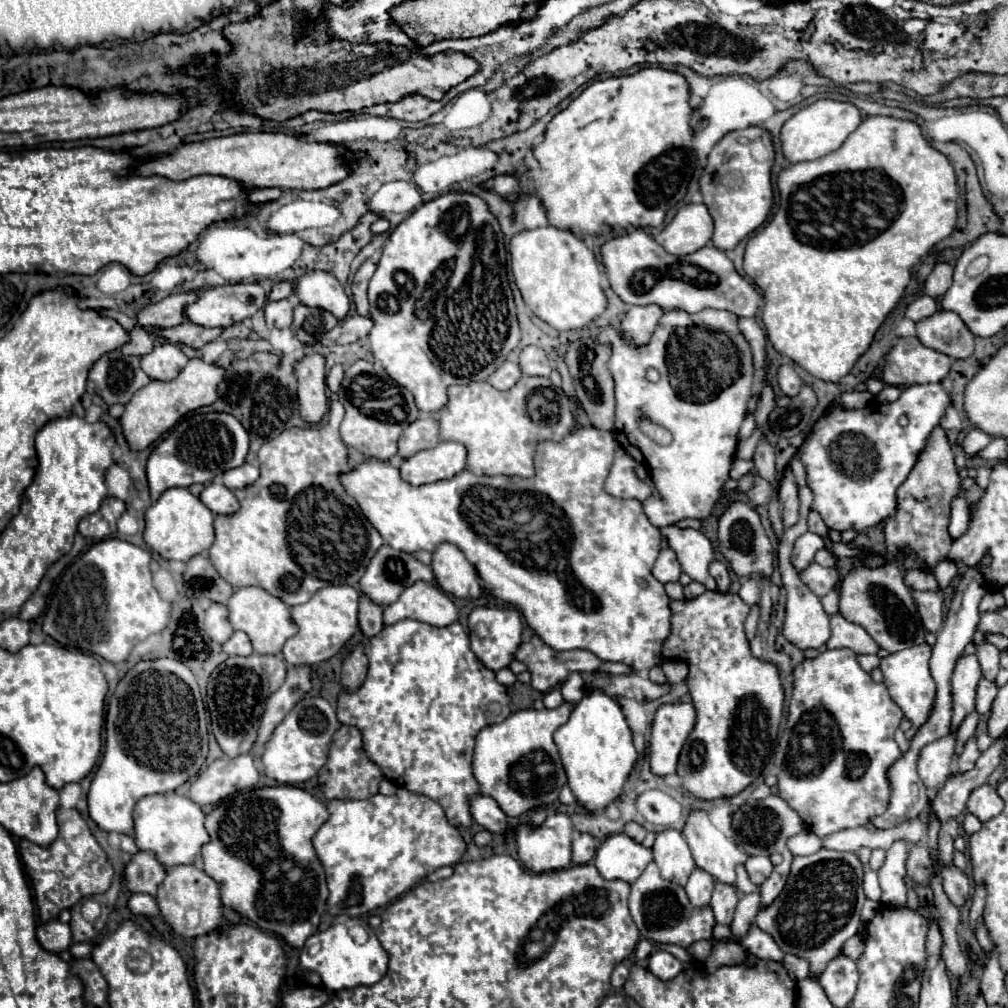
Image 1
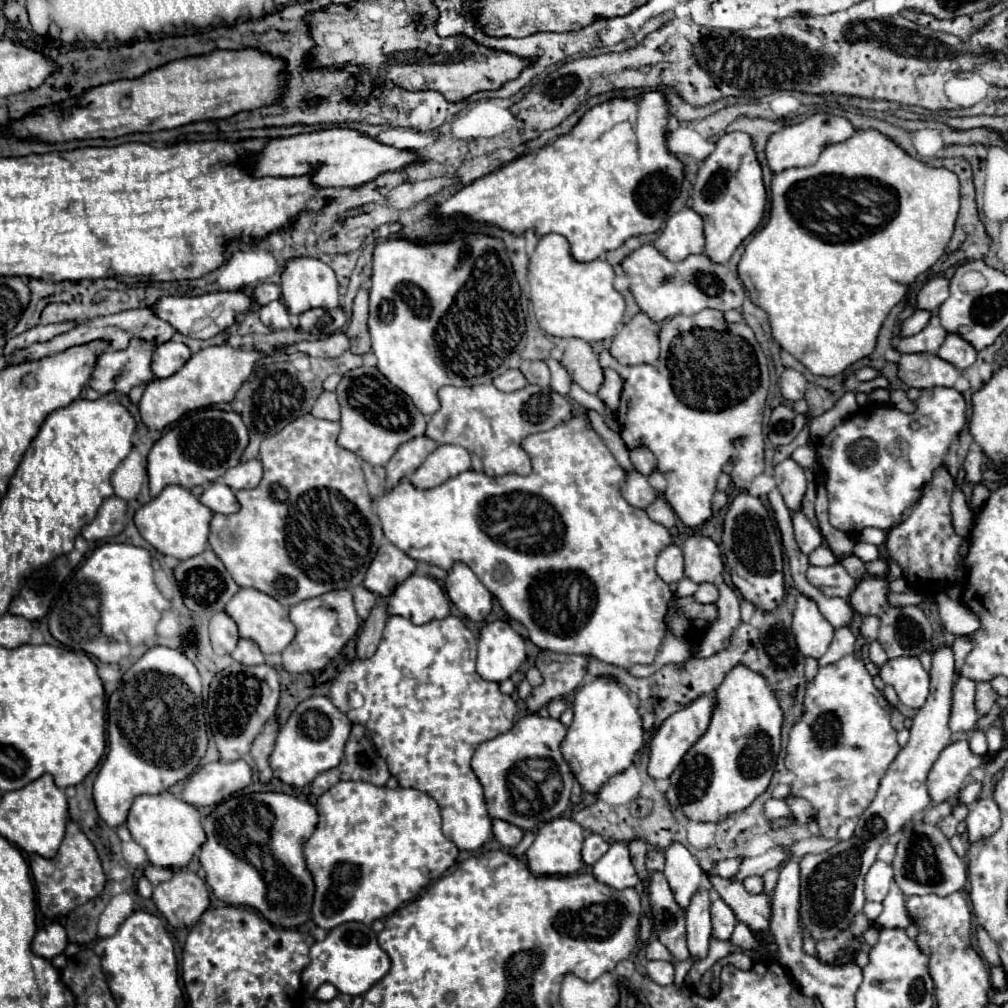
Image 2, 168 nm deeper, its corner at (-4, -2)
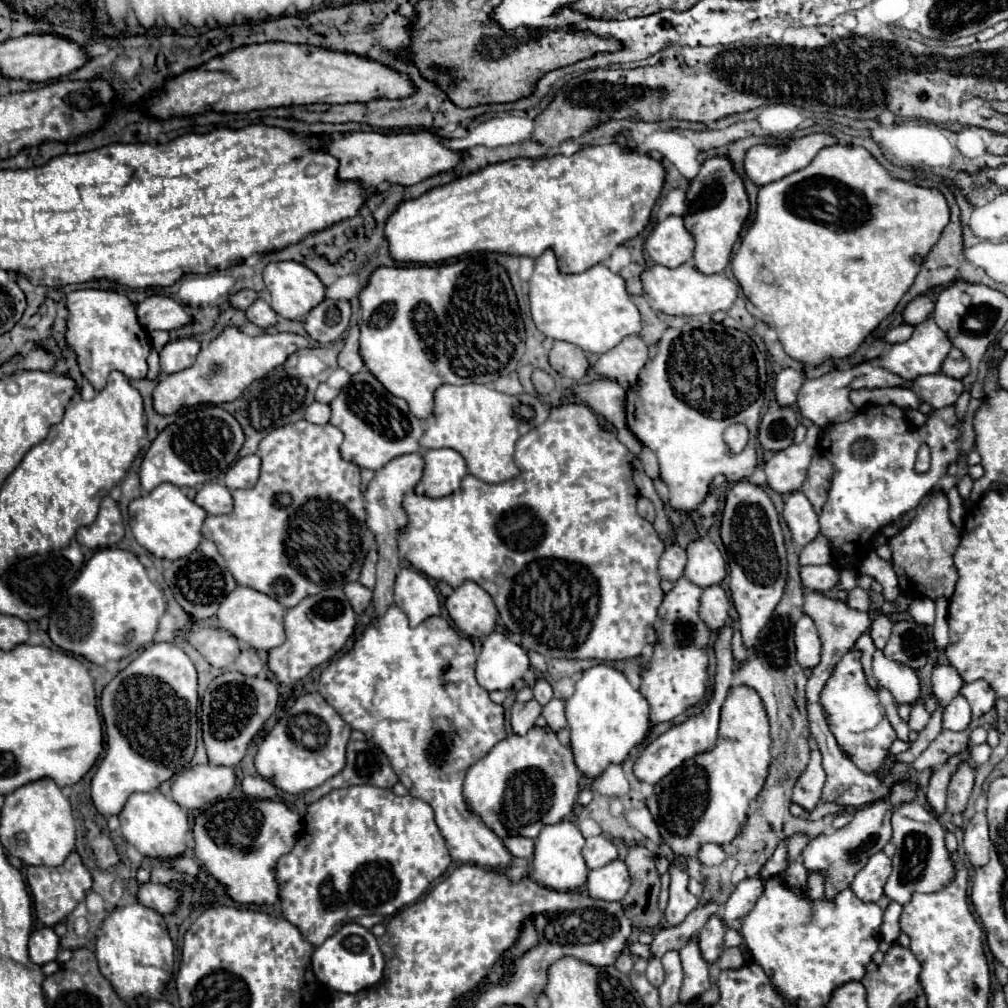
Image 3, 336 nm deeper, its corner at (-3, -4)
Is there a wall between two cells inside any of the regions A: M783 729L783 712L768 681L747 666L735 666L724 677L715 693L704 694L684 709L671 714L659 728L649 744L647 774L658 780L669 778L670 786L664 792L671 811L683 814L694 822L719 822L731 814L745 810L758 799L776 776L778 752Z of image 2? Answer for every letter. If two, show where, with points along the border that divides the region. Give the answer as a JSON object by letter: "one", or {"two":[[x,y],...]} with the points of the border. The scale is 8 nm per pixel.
{"A":{"two":[[715,693],[716,702],[709,725],[685,752],[669,777]]}}

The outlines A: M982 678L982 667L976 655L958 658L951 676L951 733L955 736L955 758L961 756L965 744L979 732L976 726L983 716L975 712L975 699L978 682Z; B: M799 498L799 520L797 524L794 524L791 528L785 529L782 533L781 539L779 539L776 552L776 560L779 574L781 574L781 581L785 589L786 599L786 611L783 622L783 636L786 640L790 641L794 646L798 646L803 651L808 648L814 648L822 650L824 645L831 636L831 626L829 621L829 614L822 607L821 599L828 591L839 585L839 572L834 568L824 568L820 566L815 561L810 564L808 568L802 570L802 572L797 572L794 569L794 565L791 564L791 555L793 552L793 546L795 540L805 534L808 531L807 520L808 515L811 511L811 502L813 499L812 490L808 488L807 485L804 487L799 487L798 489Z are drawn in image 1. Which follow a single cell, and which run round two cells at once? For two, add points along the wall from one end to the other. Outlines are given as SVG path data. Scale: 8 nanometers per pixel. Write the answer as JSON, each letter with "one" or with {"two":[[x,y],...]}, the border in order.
{"A":{"two":[[974,711],[971,711],[964,717],[954,730],[954,733]]},"B":{"two":[[799,573],[799,579],[821,598]]}}

